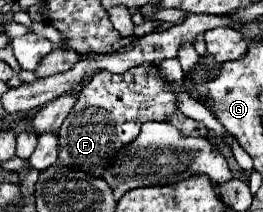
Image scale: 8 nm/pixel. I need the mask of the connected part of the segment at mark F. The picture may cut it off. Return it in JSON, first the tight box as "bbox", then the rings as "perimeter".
{"bbox":[58,64,208,176],"perimeter":[[[140,64],[122,74],[98,70],[78,92],[74,108],[58,130],[58,162],[70,166],[72,170],[102,176],[102,172],[108,168],[108,162],[114,160],[118,150],[130,144],[134,136],[138,136],[140,126],[148,120],[172,122],[184,136],[208,136],[208,130],[202,122],[196,122],[178,110],[176,92],[168,88],[170,84],[160,76],[158,66],[154,64]]]}

